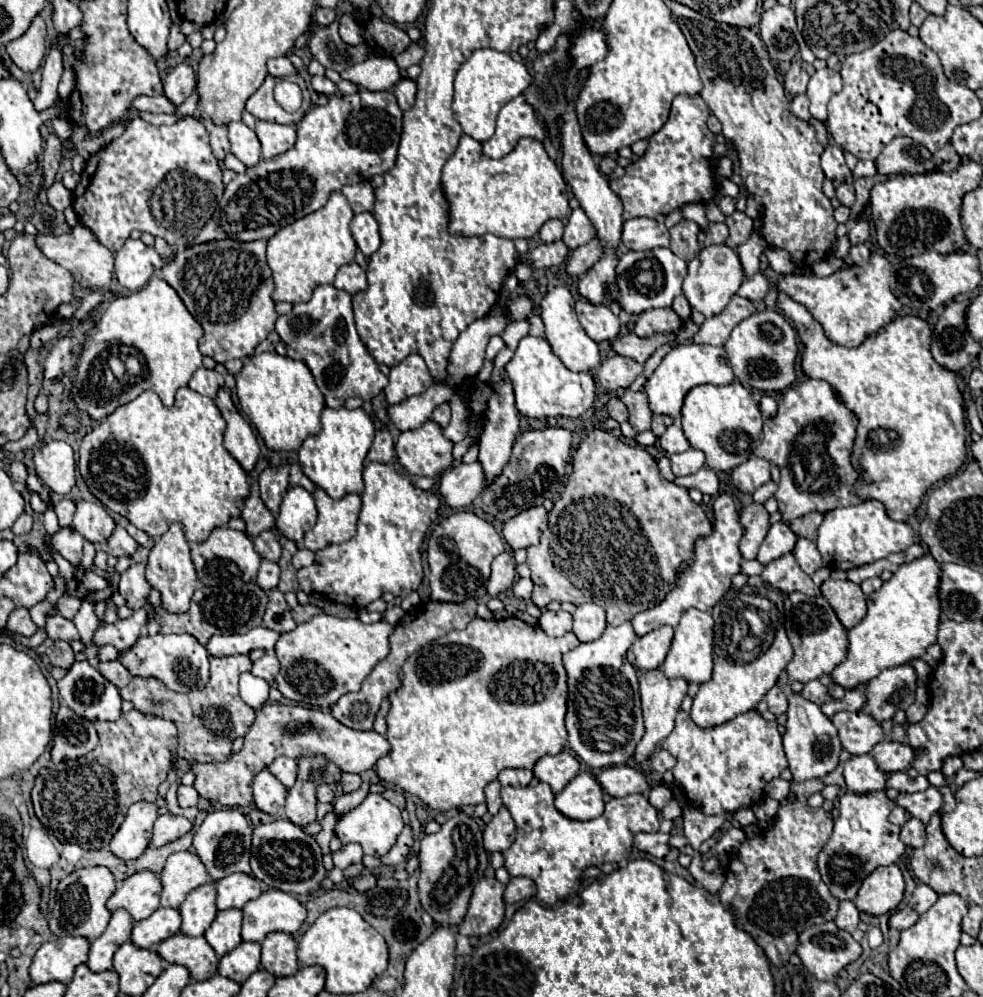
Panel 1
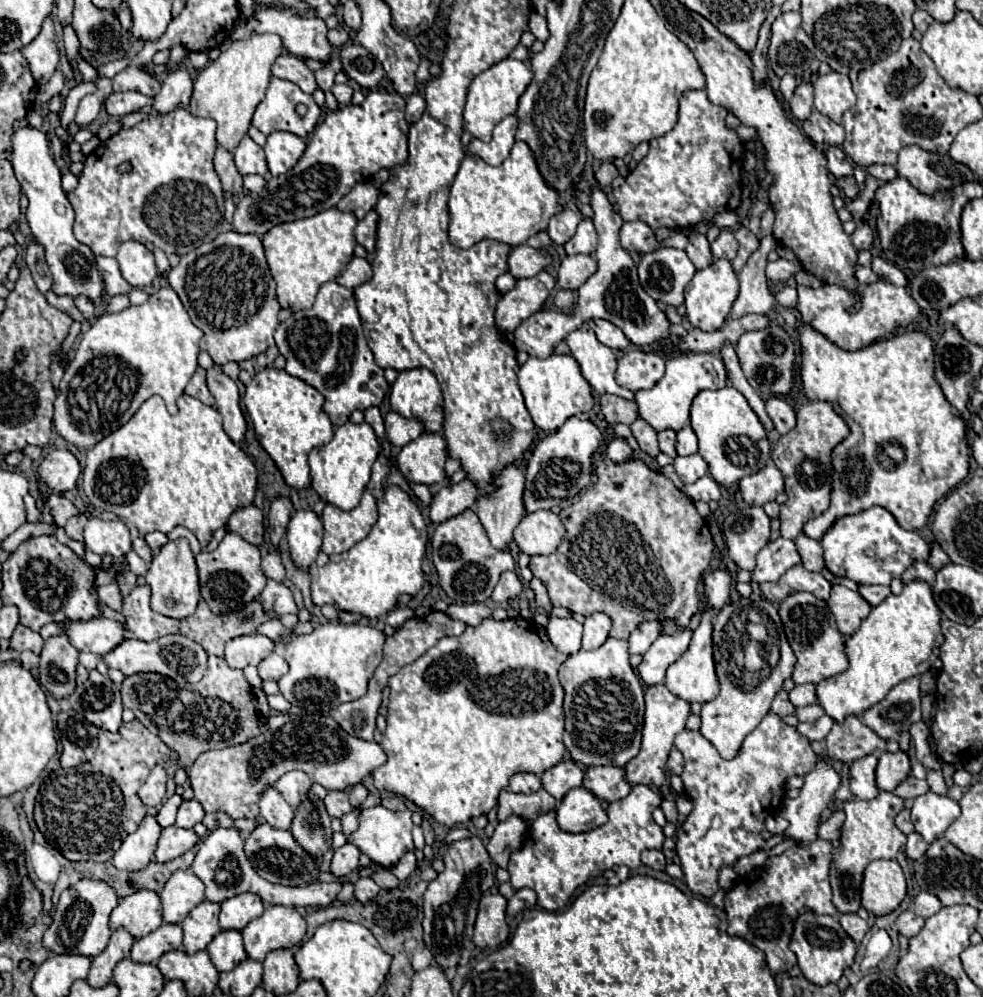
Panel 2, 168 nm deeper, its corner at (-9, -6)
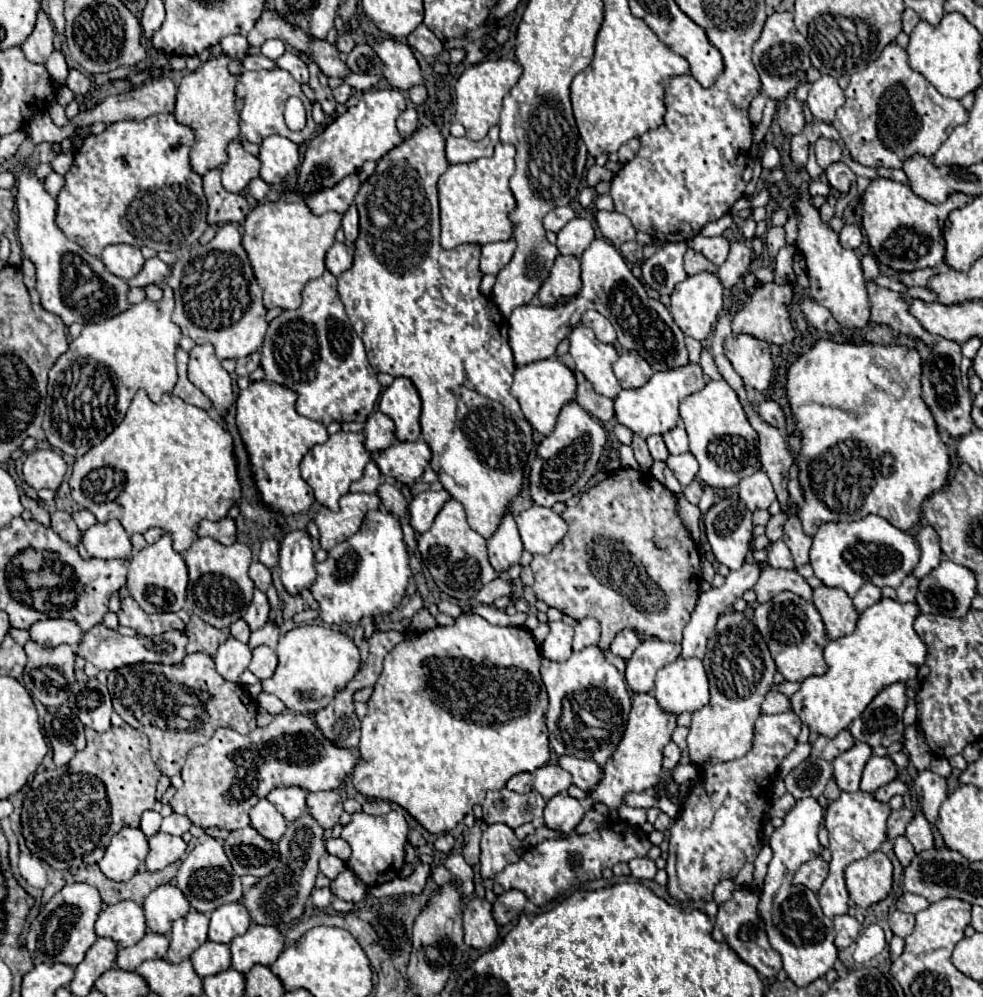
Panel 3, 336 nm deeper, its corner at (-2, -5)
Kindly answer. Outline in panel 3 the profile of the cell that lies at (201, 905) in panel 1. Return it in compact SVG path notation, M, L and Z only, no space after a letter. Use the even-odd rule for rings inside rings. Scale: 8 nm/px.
M190 911L172 925L168 961L178 963L188 959L204 941L208 941L208 915Z

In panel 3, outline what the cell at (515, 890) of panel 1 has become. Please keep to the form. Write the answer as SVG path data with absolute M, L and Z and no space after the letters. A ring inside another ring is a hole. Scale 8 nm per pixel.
M506 891L502 895L498 895L498 899L494 901L494 919L498 925L506 925L510 921L516 921L518 915L522 913L526 905L526 895L522 891Z

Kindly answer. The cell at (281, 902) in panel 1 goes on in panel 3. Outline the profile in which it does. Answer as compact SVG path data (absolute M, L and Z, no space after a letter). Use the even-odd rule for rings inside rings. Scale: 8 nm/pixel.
M250 925L250 929L234 937L230 943L232 967L236 971L248 973L256 963L272 965L284 951L284 935L274 925Z

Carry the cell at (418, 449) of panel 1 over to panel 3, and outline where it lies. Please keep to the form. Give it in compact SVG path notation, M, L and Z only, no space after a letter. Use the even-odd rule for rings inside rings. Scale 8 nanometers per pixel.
M396 441L376 457L380 473L394 477L402 485L414 485L430 465L432 451L426 441Z

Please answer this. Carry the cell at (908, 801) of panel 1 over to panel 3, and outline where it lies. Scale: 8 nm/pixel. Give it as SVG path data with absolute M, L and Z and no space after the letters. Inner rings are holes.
M918 811L918 813L914 815L914 819L910 821L910 825L906 827L906 837L908 837L908 841L914 845L916 853L934 847L932 825L930 825L930 821L926 821L926 817L924 817L922 811Z

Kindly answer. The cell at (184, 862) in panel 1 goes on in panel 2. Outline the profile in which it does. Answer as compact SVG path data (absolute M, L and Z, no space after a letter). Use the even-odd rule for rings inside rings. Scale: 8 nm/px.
M177 870L159 894L163 906L163 920L181 924L183 918L205 900L205 886L191 870Z

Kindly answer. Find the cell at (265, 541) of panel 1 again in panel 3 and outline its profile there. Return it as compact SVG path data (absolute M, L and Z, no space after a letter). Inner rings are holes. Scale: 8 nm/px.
M254 561L254 563L250 565L250 579L254 581L254 585L256 585L260 591L266 591L266 589L272 585L270 569L266 569L266 565L262 565L260 561Z

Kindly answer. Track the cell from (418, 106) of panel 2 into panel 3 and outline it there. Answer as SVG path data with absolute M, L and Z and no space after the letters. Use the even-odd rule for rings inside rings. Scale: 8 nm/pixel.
M410 105L410 107L398 117L398 131L400 131L402 137L406 137L406 135L410 135L416 127L418 127L418 113L416 113L416 109Z

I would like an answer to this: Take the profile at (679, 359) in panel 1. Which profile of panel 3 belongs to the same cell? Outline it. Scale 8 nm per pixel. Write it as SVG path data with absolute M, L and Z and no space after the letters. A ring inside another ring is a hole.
M688 363L678 369L668 369L668 371L658 371L652 375L652 379L640 387L640 389L628 389L620 391L620 395L614 399L614 411L616 411L616 421L638 433L640 437L650 437L650 435L664 435L678 423L678 403L700 389L706 387L704 371L696 363Z

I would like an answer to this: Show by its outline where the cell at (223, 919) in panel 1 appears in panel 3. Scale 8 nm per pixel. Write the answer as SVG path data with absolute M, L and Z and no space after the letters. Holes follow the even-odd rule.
M206 941L192 953L190 959L200 977L216 975L230 967L230 945Z

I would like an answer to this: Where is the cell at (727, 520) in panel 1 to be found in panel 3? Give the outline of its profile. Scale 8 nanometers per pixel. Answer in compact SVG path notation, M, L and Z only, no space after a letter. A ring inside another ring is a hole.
M622 629L622 631L616 635L616 639L612 641L610 651L612 651L614 655L620 655L620 657L624 657L624 659L630 659L632 653L634 653L634 649L636 649L638 645L640 645L640 635L638 635L638 631L636 631L636 629Z

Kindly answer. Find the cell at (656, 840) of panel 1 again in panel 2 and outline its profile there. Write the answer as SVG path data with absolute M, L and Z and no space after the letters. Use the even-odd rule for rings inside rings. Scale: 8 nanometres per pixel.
M645 850L645 854L641 854L641 862L653 870L665 870L665 856L661 850Z

